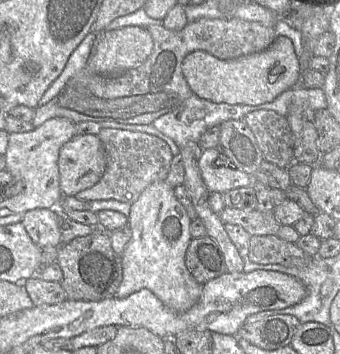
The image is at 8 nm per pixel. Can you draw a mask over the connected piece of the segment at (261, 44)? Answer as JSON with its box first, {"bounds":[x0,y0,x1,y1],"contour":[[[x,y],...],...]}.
{"bounds":[32,18,277,127],"contour":[[[201,18],[188,22],[179,31],[169,30],[163,25],[150,25],[146,29],[153,38],[153,51],[141,65],[118,76],[104,76],[85,68],[69,79],[53,99],[35,108],[32,124],[39,127],[55,117],[67,118],[74,123],[115,121],[152,124],[155,119],[177,109],[194,94],[182,72],[182,62],[188,54],[202,50],[221,60],[236,59],[265,50],[277,37],[274,27],[239,18]]]}

